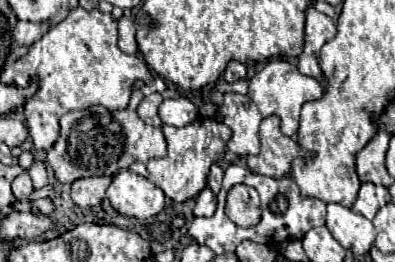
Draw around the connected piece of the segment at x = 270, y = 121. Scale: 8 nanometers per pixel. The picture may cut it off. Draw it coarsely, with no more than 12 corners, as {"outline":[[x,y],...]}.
{"outline":[[279,117],[261,123],[261,151],[247,157],[253,173],[285,177],[299,145],[281,133]]}

